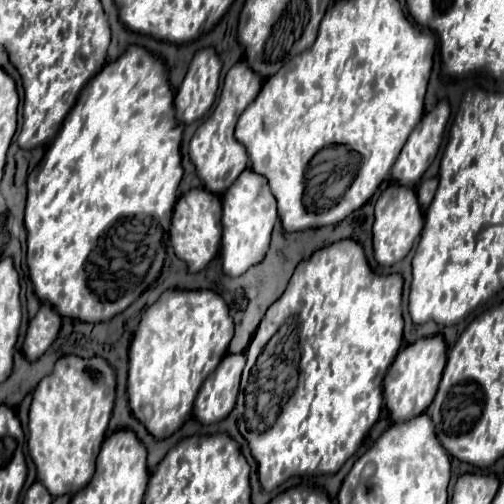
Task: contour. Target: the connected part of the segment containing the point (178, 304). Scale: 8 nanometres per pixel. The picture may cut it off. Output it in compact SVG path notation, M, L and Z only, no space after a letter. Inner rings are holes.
M170 288L142 312L136 334L128 348L128 398L134 416L148 428L154 438L174 434L188 418L198 388L206 376L224 358L234 334L234 320L226 302L212 290L176 290Z

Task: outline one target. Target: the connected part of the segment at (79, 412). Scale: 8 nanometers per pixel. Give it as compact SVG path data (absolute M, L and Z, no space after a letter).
M66 354L60 360L56 360L54 370L38 382L28 412L28 452L36 464L38 480L46 486L46 490L50 490L52 496L62 494L74 496L82 486L90 482L94 474L94 460L106 436L108 420L112 414L114 388L116 388L116 372L104 358L100 356L80 358L76 354Z

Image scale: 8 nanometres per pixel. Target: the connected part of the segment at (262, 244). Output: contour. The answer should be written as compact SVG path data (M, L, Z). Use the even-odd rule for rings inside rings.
M246 168L222 196L222 264L224 274L240 276L252 264L260 262L266 254L266 246L270 244L270 232L278 218L276 198L272 196L266 178Z

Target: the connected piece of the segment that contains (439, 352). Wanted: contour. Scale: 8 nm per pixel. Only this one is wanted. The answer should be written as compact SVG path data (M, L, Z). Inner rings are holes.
M440 334L416 340L396 354L390 370L384 376L384 400L394 422L404 422L406 418L414 418L414 414L422 414L426 410L426 406L434 400L434 390L438 388L444 364L446 344Z

